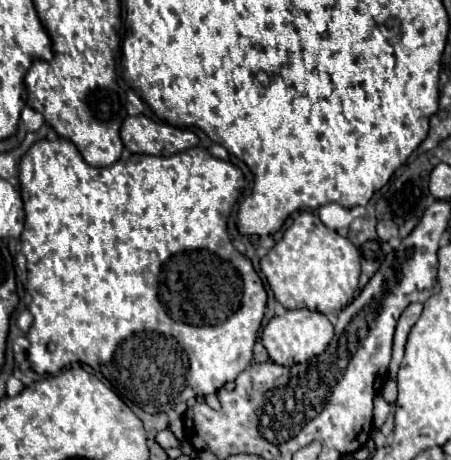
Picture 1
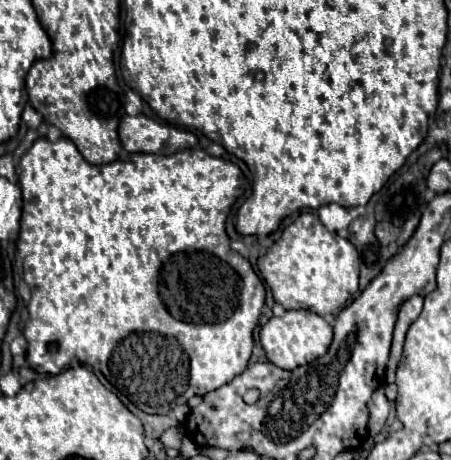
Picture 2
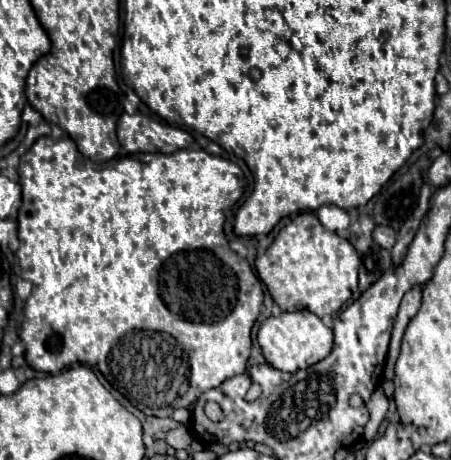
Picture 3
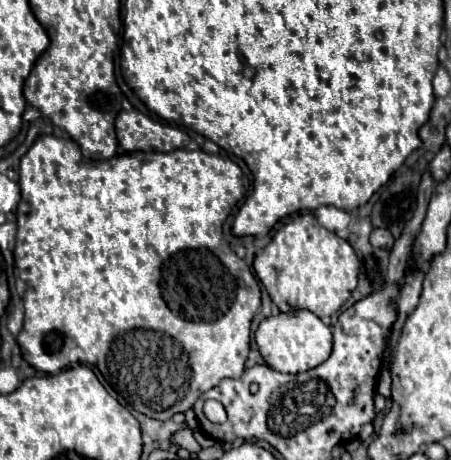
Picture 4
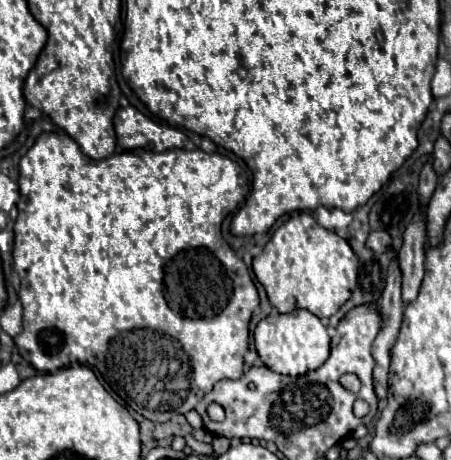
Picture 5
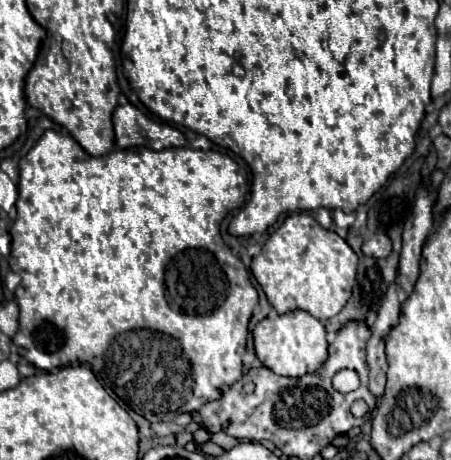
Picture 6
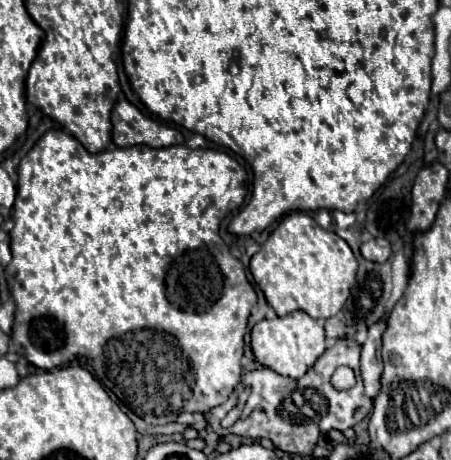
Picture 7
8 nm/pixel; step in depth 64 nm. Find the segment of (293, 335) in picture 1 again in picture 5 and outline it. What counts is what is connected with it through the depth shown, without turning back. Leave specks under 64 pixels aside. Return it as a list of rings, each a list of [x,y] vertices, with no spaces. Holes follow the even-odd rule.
[[[294,310],[290,314],[278,314],[278,316],[268,316],[264,318],[256,330],[254,330],[254,342],[256,342],[256,350],[260,360],[274,372],[278,374],[286,374],[286,376],[302,376],[306,372],[312,372],[316,368],[320,368],[328,354],[330,354],[330,336],[326,326],[320,322],[320,318],[316,318],[312,312],[308,310]]]

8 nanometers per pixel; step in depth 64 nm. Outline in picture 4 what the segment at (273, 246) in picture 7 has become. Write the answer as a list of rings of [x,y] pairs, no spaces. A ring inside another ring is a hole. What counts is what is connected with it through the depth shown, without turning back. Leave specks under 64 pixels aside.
[[[312,212],[296,214],[276,230],[270,244],[254,258],[254,272],[280,312],[306,308],[318,318],[332,316],[358,284],[358,256],[352,246],[318,224]]]

